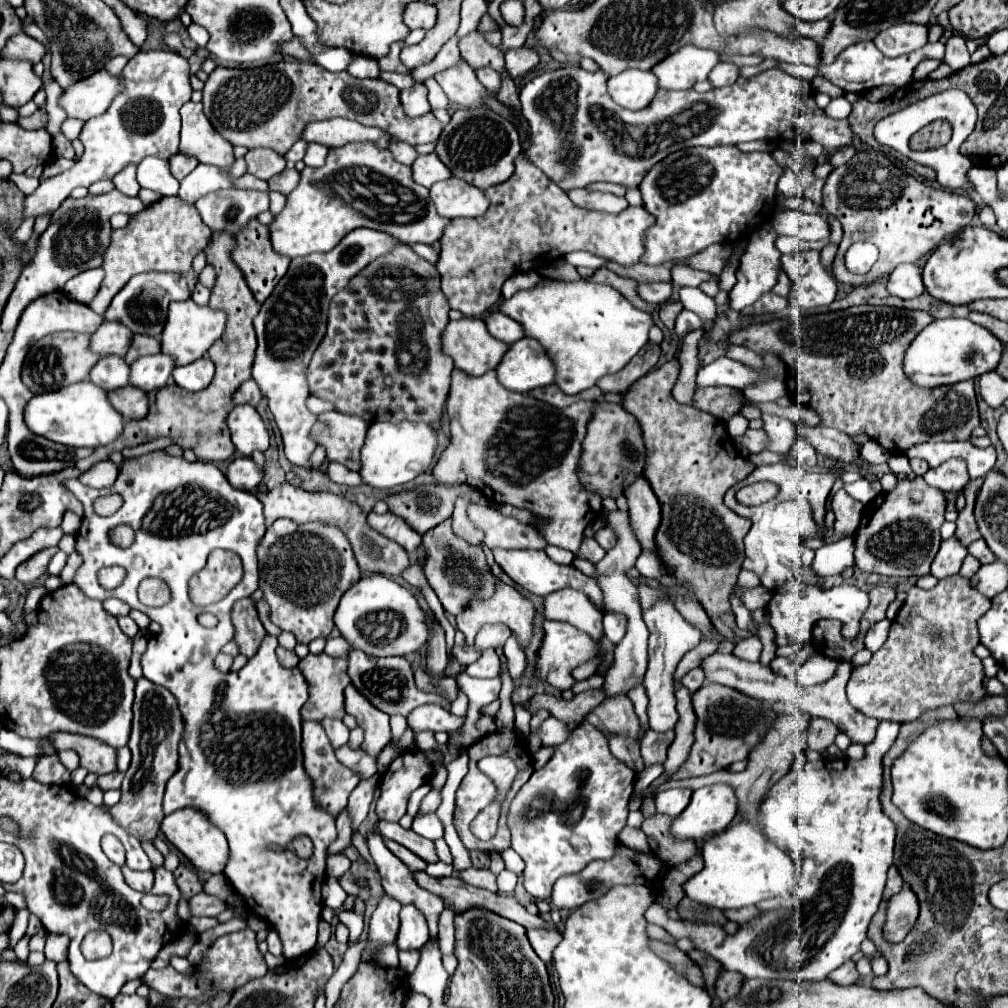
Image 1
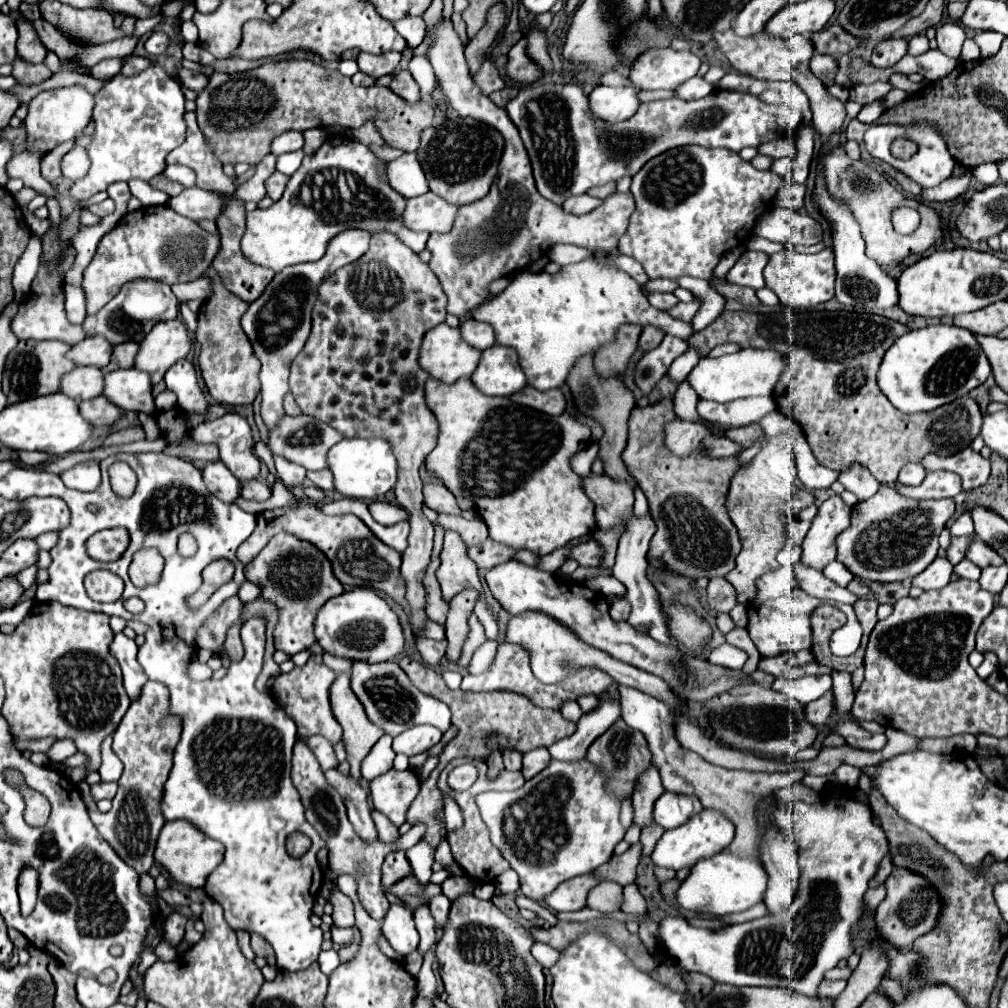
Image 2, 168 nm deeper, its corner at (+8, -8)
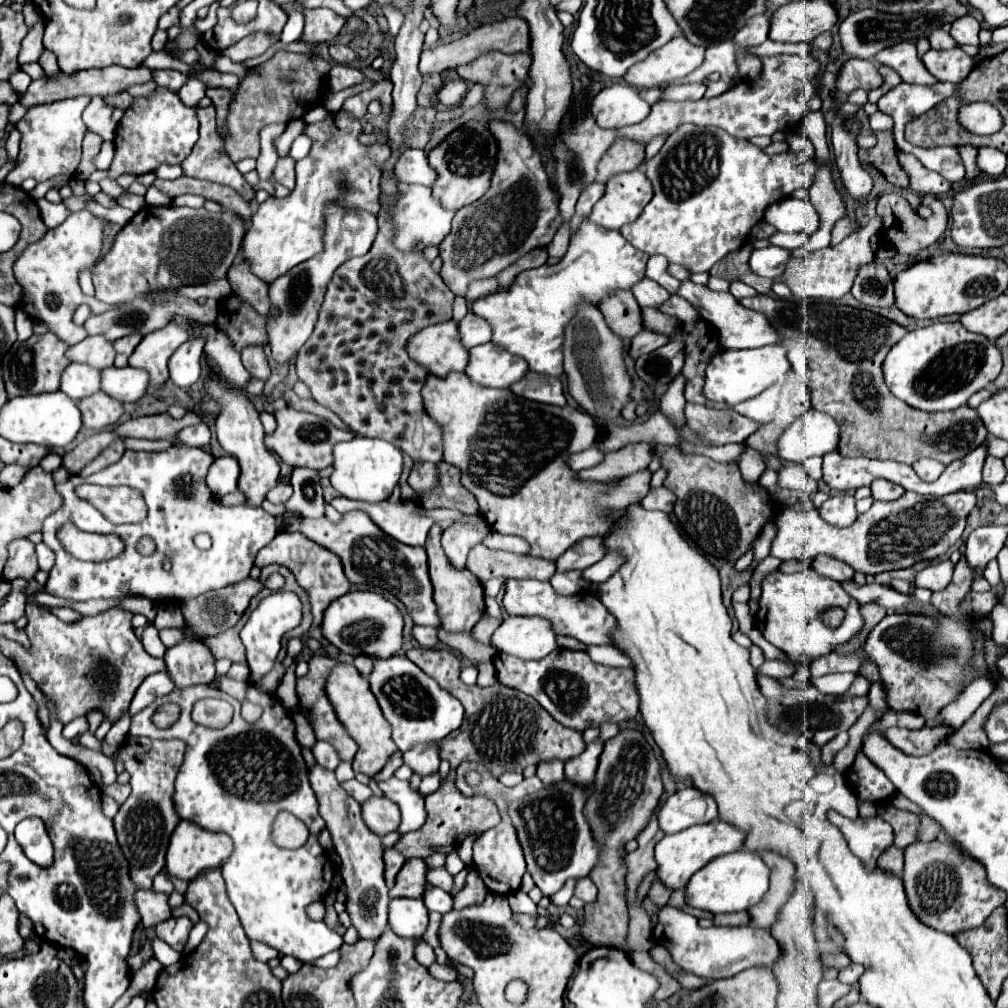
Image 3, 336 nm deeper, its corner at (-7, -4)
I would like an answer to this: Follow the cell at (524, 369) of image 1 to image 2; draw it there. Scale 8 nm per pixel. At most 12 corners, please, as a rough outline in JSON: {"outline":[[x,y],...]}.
{"outline":[[484,349],[470,375],[486,395],[512,395],[526,385],[514,349]]}

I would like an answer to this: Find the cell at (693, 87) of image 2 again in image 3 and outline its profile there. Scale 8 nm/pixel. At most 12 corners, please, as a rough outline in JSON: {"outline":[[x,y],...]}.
{"outline":[[707,83],[673,85],[663,99],[695,101],[707,91]]}

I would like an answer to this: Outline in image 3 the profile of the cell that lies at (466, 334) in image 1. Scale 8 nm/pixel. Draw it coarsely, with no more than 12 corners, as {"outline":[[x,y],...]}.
{"outline":[[457,321],[411,337],[411,359],[447,377],[465,371],[469,349]]}

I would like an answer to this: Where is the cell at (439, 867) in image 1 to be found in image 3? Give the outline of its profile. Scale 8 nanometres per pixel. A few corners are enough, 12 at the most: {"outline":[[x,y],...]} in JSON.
{"outline":[[457,851],[447,855],[445,869],[455,877],[465,865]]}

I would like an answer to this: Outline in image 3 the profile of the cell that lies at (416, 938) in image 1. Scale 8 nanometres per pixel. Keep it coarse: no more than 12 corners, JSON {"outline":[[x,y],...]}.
{"outline":[[391,899],[389,925],[421,939],[429,915],[421,899]]}

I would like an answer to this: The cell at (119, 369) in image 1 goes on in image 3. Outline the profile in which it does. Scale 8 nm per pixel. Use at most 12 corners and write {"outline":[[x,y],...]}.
{"outline":[[71,363],[61,391],[75,401],[99,391],[99,369]]}

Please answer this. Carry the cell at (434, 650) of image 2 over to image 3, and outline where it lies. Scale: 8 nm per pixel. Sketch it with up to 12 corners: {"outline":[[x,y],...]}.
{"outline":[[415,625],[413,635],[421,647],[439,645],[435,627]]}

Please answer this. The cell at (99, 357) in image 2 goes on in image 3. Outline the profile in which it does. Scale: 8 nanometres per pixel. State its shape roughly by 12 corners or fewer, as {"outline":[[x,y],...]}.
{"outline":[[95,335],[73,345],[67,357],[95,369],[113,365],[113,341]]}

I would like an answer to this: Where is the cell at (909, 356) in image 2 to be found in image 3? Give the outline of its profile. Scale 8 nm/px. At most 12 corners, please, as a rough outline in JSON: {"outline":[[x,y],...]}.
{"outline":[[959,321],[909,331],[883,363],[891,393],[949,411],[1003,359]]}

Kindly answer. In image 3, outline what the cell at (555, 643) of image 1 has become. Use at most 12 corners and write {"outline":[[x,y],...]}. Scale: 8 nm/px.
{"outline":[[499,653],[497,679],[583,731],[639,711],[633,669]]}

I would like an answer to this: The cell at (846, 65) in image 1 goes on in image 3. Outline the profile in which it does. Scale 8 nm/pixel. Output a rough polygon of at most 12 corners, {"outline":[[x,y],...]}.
{"outline":[[959,47],[929,49],[923,65],[939,81],[959,83],[973,57]]}

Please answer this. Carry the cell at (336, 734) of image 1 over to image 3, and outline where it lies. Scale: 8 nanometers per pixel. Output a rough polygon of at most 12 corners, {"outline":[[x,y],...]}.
{"outline":[[327,741],[313,745],[313,757],[319,765],[335,769],[339,753]]}

